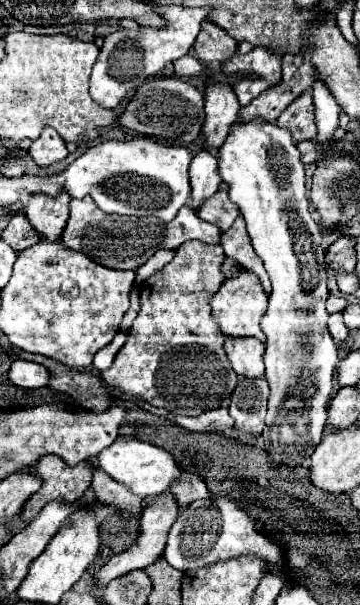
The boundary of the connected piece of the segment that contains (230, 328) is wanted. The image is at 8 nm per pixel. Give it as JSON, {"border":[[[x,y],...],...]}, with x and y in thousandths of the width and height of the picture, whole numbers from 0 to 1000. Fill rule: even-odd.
{"border":[[[669,445],[653,458],[636,458],[619,464],[608,481],[586,491],[592,521],[603,524],[608,544],[619,554],[636,557],[714,557],[719,564],[736,564],[736,550],[719,540],[725,521],[742,511],[742,484],[725,471],[725,461],[686,445]]]}

